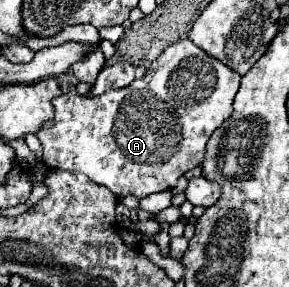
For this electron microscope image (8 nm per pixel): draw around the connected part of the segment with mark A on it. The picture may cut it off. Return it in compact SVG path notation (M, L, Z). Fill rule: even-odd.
M180 39L168 45L162 55L154 59L142 79L124 89L106 91L104 95L92 99L72 93L62 93L58 99L52 99L54 117L48 119L48 123L44 123L44 127L36 133L44 147L44 163L50 169L80 171L94 183L108 187L118 199L126 195L142 199L156 191L168 191L176 185L184 171L202 163L206 141L232 113L232 101L240 87L240 79L242 77L236 71L192 45L190 39Z

